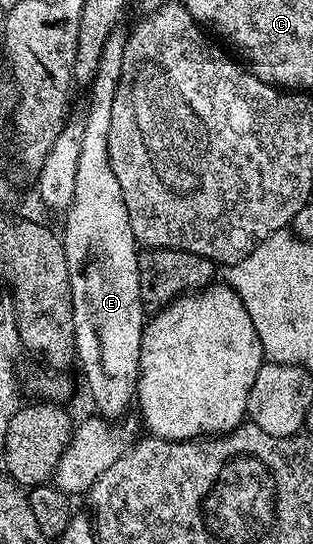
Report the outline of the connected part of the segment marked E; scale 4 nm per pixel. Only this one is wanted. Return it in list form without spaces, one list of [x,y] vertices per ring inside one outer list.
[[[116,28],[105,40],[105,46],[101,48],[99,63],[89,83],[91,99],[87,102],[87,118],[82,119],[83,131],[81,132],[81,156],[77,156],[77,184],[73,188],[73,200],[65,211],[67,219],[63,222],[61,237],[65,248],[65,260],[69,264],[69,284],[73,292],[73,328],[75,329],[75,357],[78,369],[83,369],[83,378],[87,381],[87,390],[95,401],[95,406],[102,417],[111,420],[114,414],[119,414],[127,405],[132,405],[139,389],[139,357],[141,356],[141,336],[145,325],[145,311],[141,304],[141,284],[139,283],[139,255],[137,243],[133,236],[133,228],[129,224],[129,212],[125,209],[125,198],[121,196],[121,186],[117,184],[117,176],[113,176],[113,164],[109,164],[109,120],[113,120],[113,96],[117,92],[117,84],[121,80],[121,64],[125,56],[125,44],[127,34],[122,29]]]

